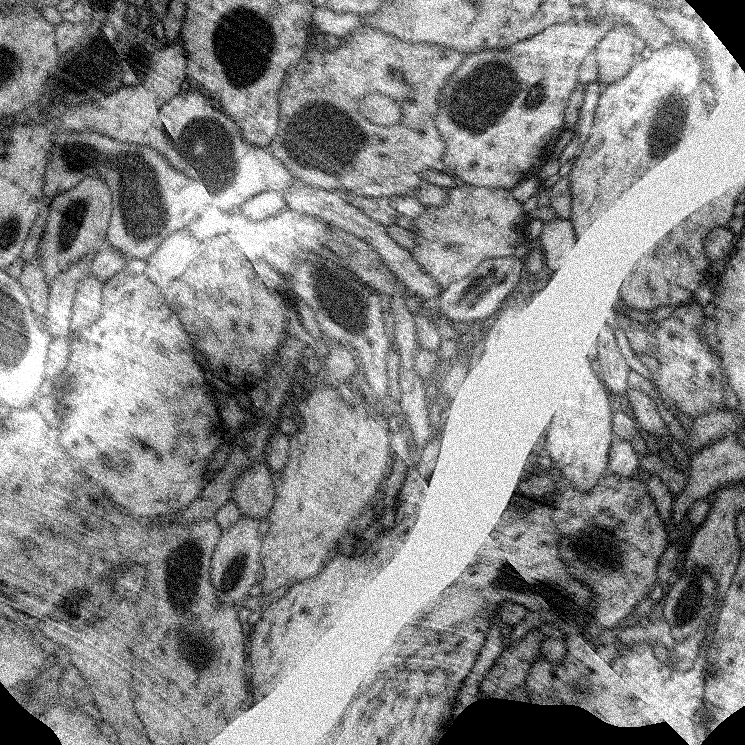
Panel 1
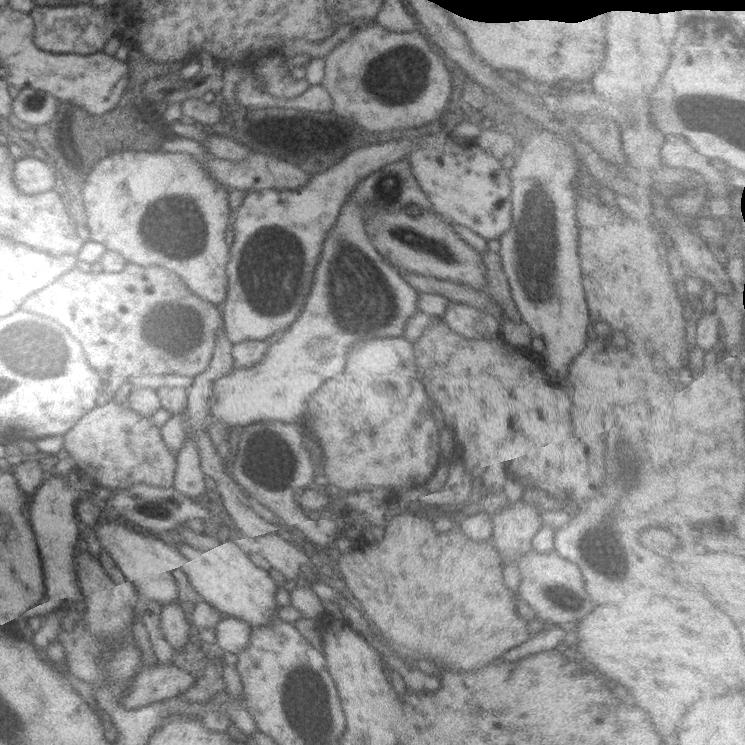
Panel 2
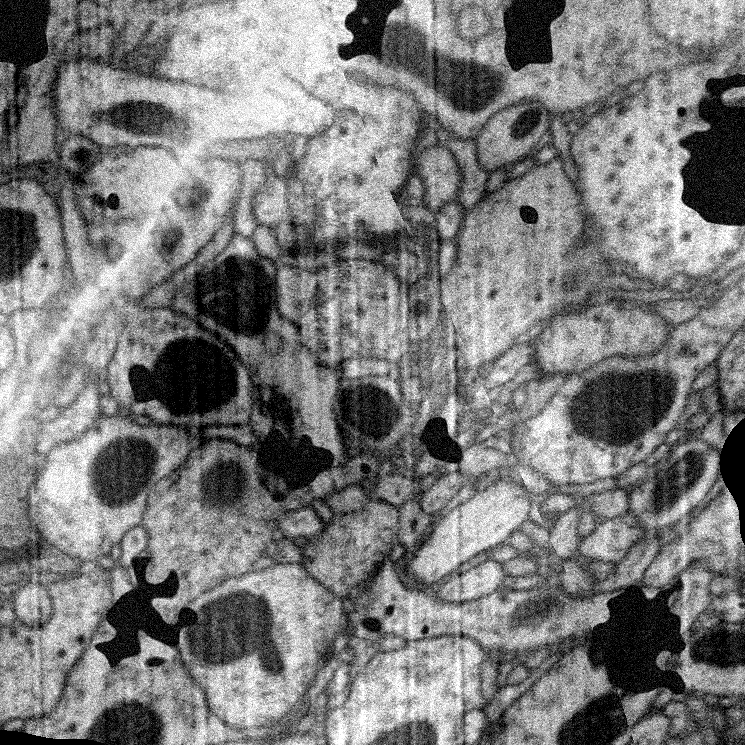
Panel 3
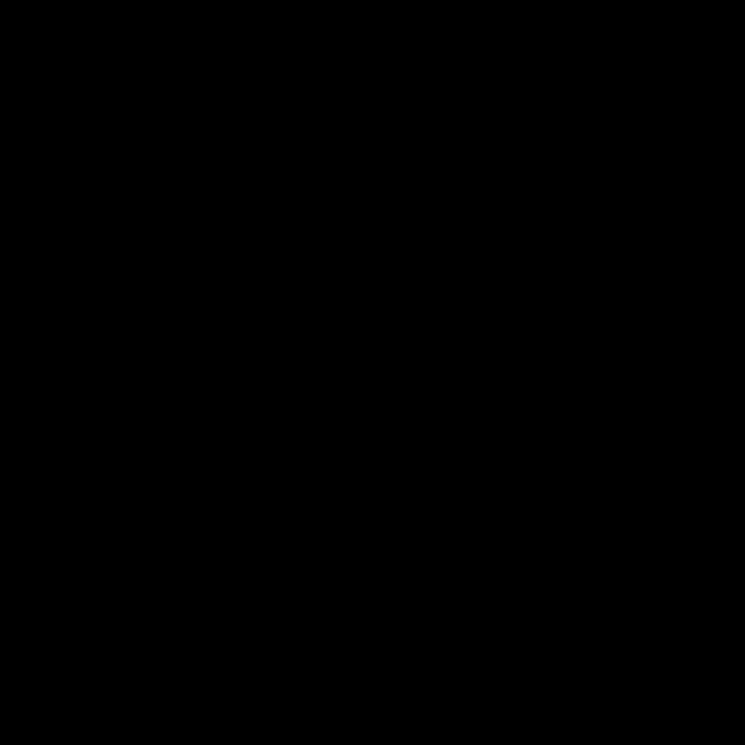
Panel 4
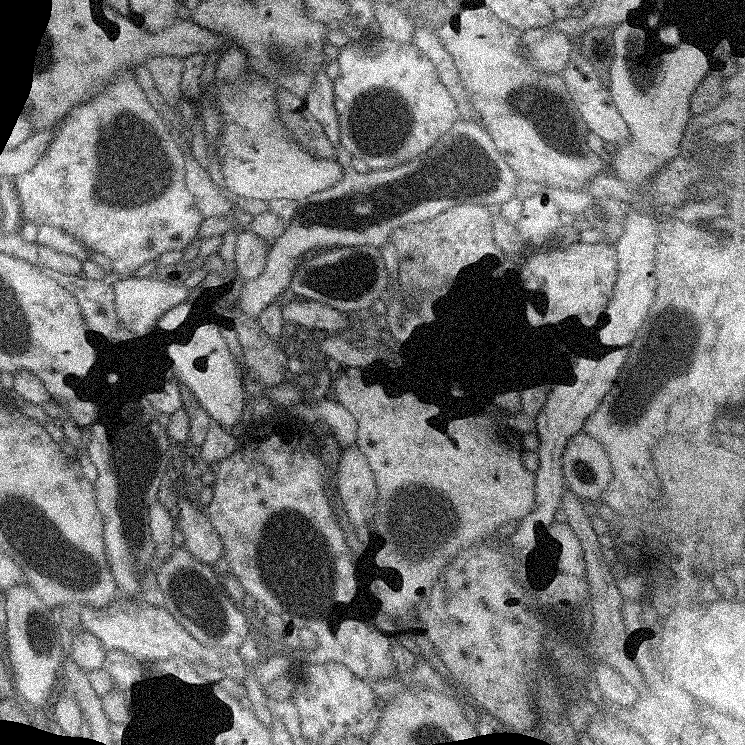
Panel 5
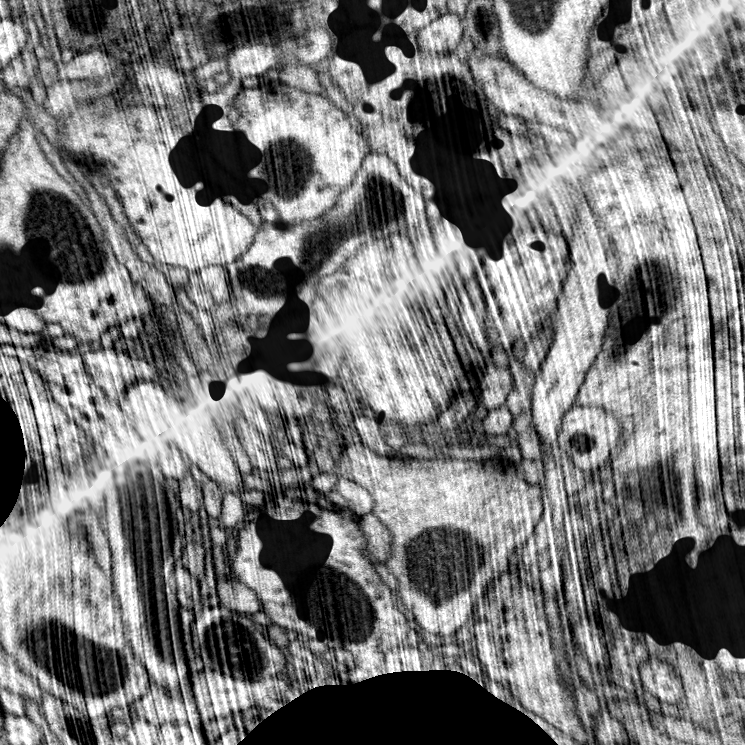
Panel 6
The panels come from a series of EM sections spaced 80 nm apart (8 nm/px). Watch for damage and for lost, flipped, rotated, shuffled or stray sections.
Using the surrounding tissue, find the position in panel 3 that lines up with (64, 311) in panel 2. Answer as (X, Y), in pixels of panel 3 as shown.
(183, 597)

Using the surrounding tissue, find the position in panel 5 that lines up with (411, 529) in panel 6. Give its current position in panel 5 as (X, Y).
(395, 474)

